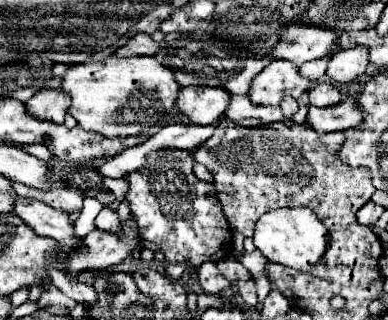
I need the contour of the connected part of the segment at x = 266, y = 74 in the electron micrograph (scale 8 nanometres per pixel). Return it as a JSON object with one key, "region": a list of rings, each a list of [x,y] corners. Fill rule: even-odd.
{"region":[[[287,59],[271,61],[251,83],[249,97],[259,105],[277,105],[283,97],[291,95],[299,99],[313,81],[299,73],[299,67],[291,65]]]}

